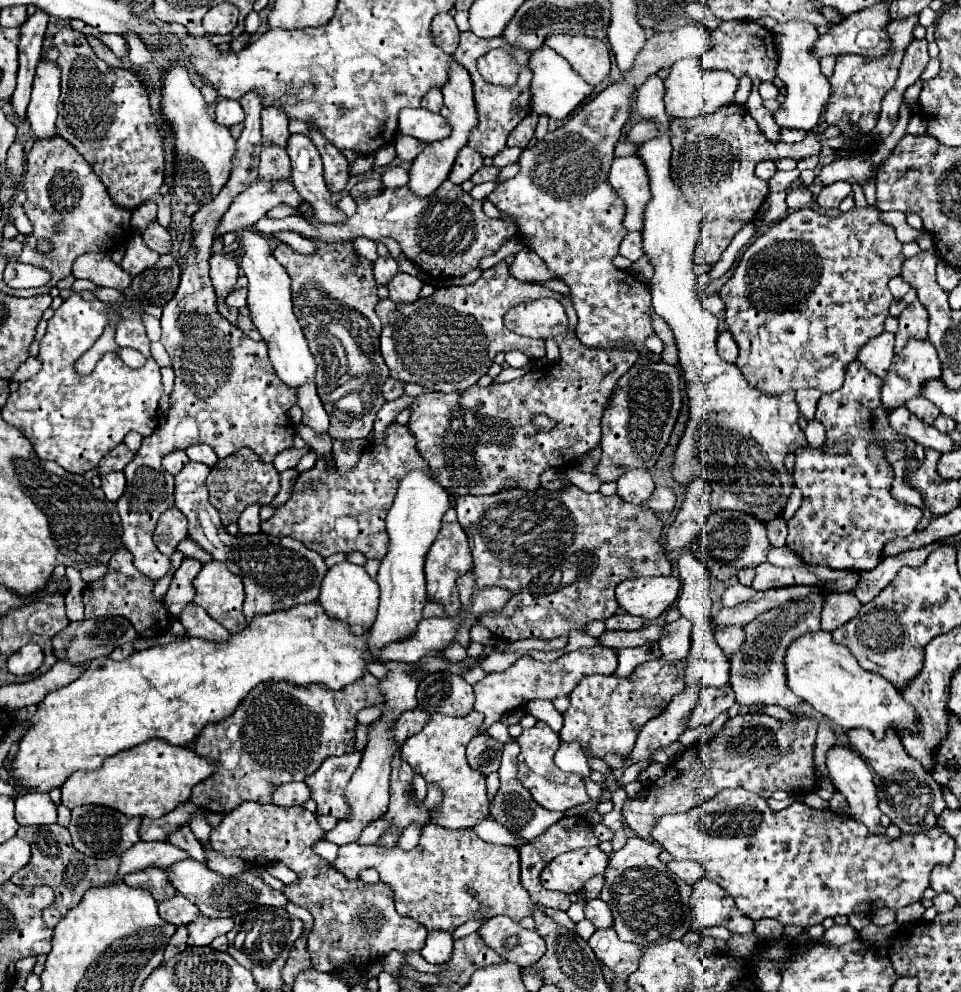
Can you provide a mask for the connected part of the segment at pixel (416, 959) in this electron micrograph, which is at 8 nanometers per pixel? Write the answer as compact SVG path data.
M413 951L407 954L406 960L408 963L419 972L437 974L443 970L444 965L431 966L423 957L420 955L420 951Z

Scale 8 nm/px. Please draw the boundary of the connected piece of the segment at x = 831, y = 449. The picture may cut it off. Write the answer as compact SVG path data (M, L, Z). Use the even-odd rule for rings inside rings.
M854 361L848 367L848 375L844 385L832 395L822 395L818 401L816 419L826 427L826 441L820 449L804 447L796 451L796 467L794 467L794 485L802 489L804 499L800 509L788 519L788 547L802 557L808 565L824 565L830 569L872 569L880 563L880 549L884 543L906 537L914 533L918 521L922 519L922 511L914 505L902 503L890 495L892 489L892 467L884 459L884 449L874 443L874 439L902 439L900 433L892 431L888 423L888 411L880 407L880 387L882 379L872 375L860 361Z

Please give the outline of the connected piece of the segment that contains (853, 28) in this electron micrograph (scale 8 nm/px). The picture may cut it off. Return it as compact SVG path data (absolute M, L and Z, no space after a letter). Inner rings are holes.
M872 7L872 11L860 11L860 15L850 15L848 19L842 19L838 25L834 25L826 35L820 35L812 47L812 53L818 59L828 55L838 57L846 53L864 57L884 55L884 51L888 51L886 25L888 25L888 11L884 11L884 7Z

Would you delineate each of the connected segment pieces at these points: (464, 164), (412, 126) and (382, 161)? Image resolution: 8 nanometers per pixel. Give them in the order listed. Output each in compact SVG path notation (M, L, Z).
M462 147L458 151L458 157L454 161L454 167L448 175L448 179L456 185L462 185L464 181L468 181L478 169L482 167L482 155L476 155L476 151L472 151L472 147Z
M402 109L400 111L400 133L416 137L424 143L432 143L438 139L446 139L452 133L448 121L434 111L428 109Z
M386 145L386 148L379 149L375 154L374 167L384 167L391 164L396 158L396 151L392 145Z

